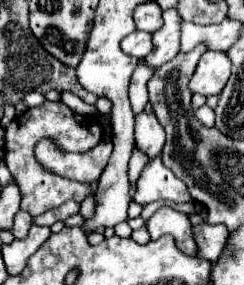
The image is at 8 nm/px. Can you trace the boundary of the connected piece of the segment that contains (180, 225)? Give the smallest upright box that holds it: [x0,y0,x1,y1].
[147,206,195,256]

